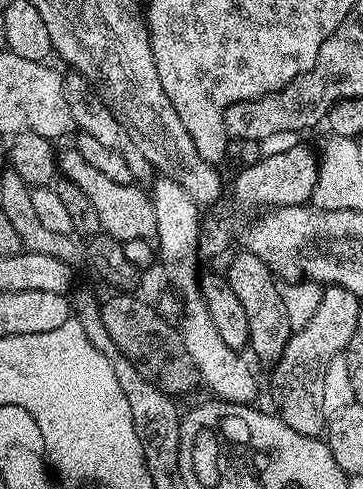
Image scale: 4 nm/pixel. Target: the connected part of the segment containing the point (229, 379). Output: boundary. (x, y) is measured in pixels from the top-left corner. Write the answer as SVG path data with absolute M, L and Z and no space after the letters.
M166 177L154 180L149 194L153 209L156 211L155 245L157 259L168 281L179 291L184 303L181 313L179 332L189 357L197 366L200 382L215 393L218 400L231 404L251 405L256 402L257 379L243 359L240 352L230 349L214 328L213 319L209 316L208 306L205 305L203 294L200 293L199 272L197 273L197 257L199 258L199 241L201 238L201 208L198 203L177 185L177 181Z

